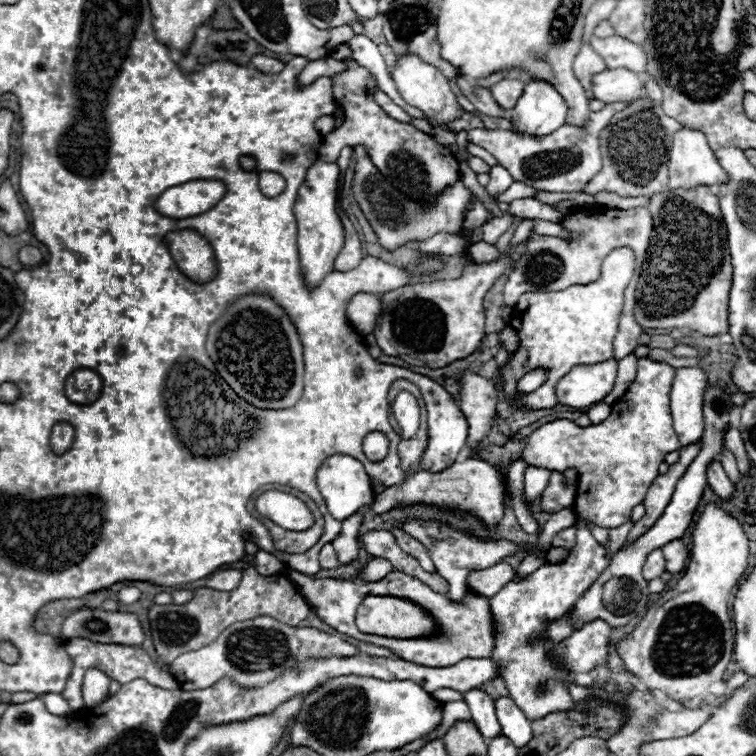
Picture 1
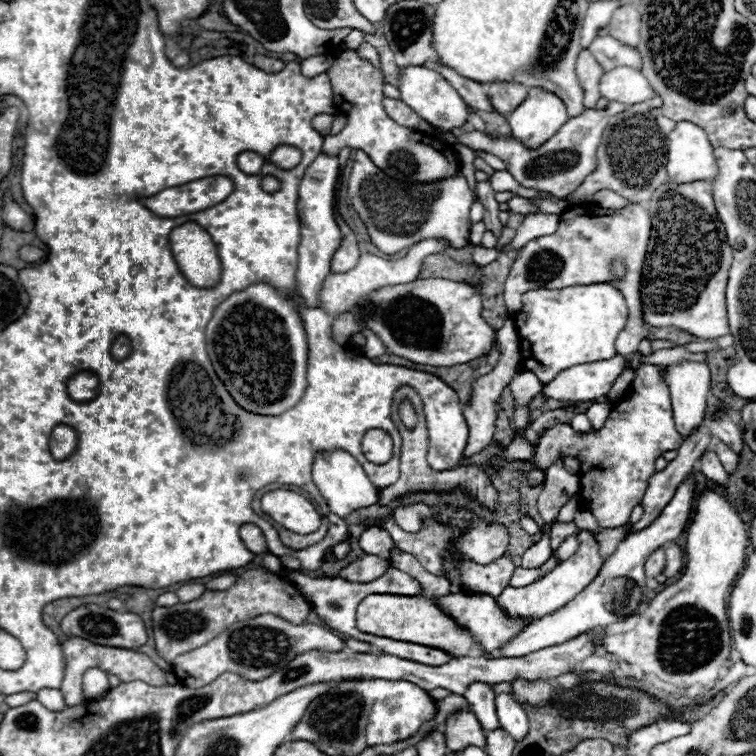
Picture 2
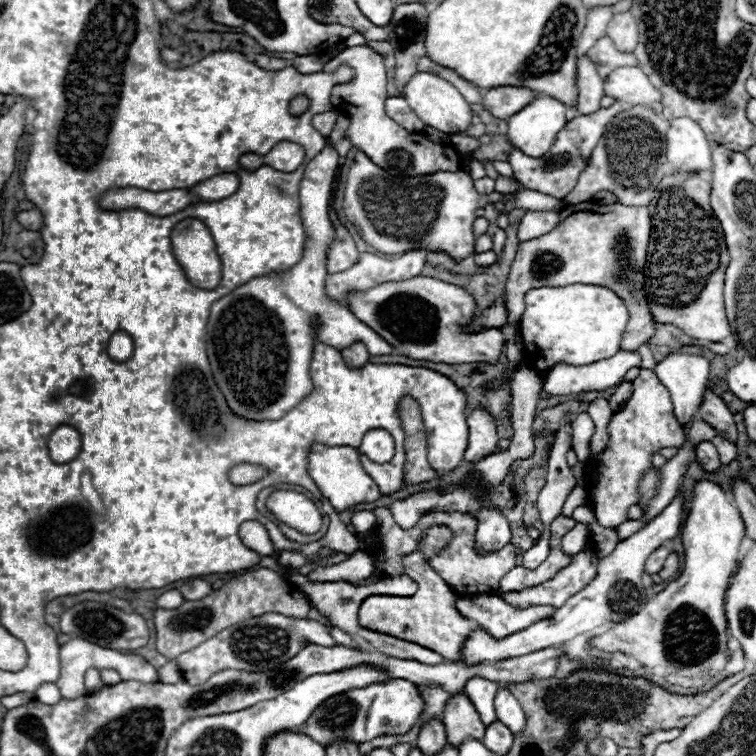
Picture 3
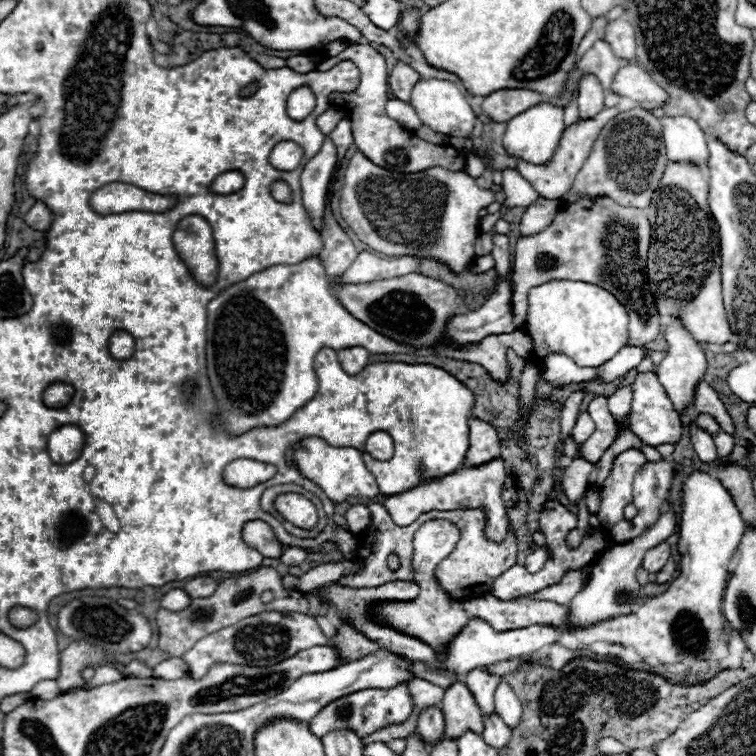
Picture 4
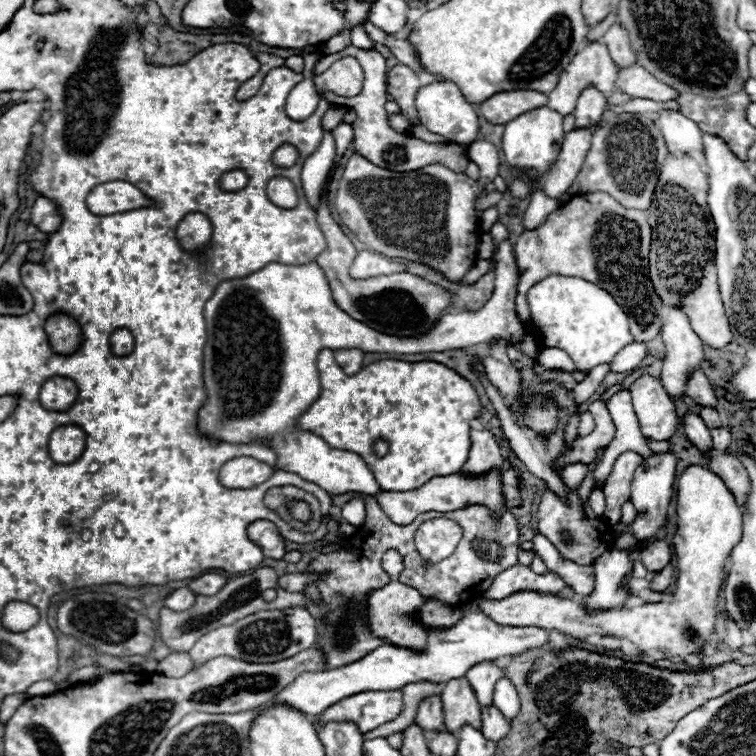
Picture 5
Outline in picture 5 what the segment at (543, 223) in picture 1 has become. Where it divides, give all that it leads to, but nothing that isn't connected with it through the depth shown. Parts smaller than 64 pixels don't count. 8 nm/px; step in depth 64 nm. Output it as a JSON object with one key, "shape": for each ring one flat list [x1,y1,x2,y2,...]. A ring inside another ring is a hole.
{"shape":[[536,190,524,214,524,228,536,228,558,206,558,200,550,200,542,190]]}

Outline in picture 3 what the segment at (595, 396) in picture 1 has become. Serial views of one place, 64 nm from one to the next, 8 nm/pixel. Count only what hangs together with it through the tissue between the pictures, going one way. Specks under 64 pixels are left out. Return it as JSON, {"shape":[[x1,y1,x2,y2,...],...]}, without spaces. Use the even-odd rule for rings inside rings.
{"shape":[[620,350,620,354,604,362,588,366,558,363,548,371,543,389,550,394,580,394,588,390,606,390,618,384,630,368,639,367,640,363,638,350]]}

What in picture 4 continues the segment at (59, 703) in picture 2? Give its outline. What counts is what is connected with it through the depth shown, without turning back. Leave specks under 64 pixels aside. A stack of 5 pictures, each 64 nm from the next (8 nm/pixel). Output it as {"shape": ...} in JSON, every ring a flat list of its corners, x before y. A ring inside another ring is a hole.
{"shape":[[42,680,30,690,30,694,36,698,42,698,42,700,50,700,50,698,56,698,60,694,60,688,58,688,56,680]]}

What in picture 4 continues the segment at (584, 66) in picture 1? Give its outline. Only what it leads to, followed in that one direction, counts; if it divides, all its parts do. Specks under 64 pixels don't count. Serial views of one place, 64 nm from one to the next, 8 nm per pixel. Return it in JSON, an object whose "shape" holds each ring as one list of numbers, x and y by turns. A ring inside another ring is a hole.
{"shape":[[592,74,584,76,578,86,578,116,588,120,594,118,604,108,604,90]]}

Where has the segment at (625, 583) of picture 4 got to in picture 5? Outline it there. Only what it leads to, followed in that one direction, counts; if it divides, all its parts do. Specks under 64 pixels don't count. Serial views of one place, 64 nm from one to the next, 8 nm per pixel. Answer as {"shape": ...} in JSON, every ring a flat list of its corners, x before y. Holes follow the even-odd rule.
{"shape":[[640,542,638,550,630,556,624,550,610,548,594,562,594,576,596,576,596,588,588,598,582,598,582,602,590,610,610,610,610,608,622,608,628,600,628,586,620,586,620,580,624,574,632,572,632,564,638,558,638,552,648,542]]}

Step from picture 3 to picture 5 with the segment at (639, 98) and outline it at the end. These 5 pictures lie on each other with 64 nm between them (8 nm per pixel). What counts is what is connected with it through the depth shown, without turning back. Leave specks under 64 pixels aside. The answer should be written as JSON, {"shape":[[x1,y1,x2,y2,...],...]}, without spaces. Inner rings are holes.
{"shape":[[638,64,620,72,616,80,616,88,628,94,630,98,648,98,656,102,668,102,678,96,676,88,664,84,662,80,658,80]]}

